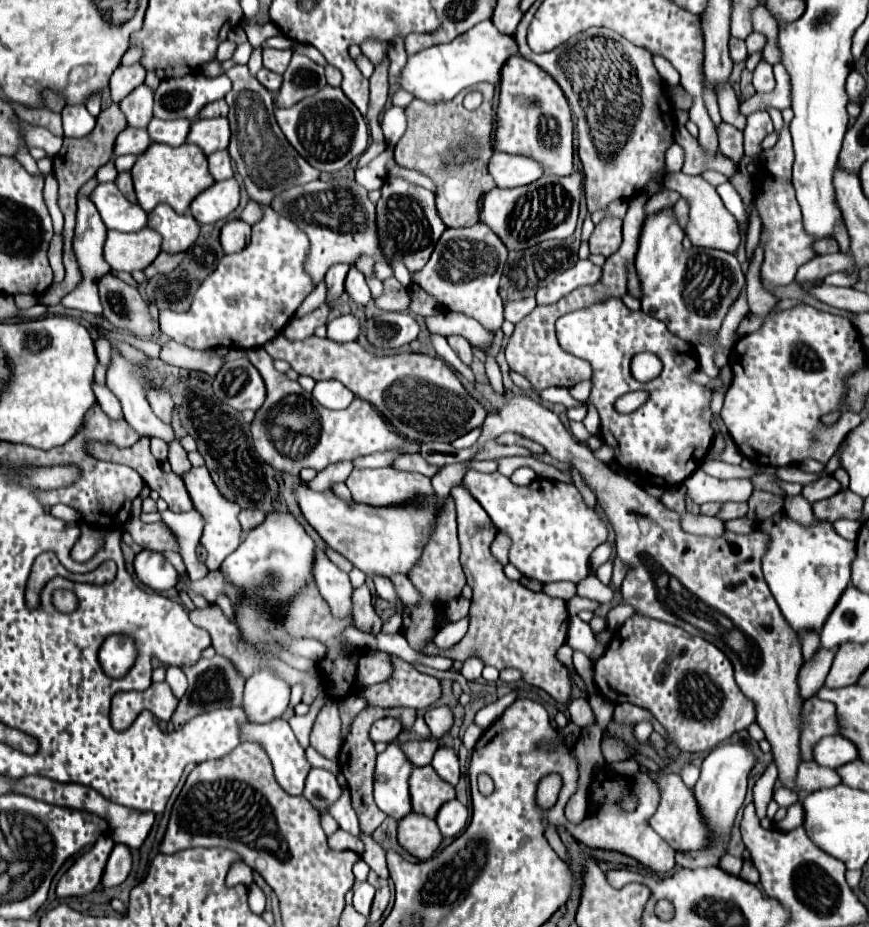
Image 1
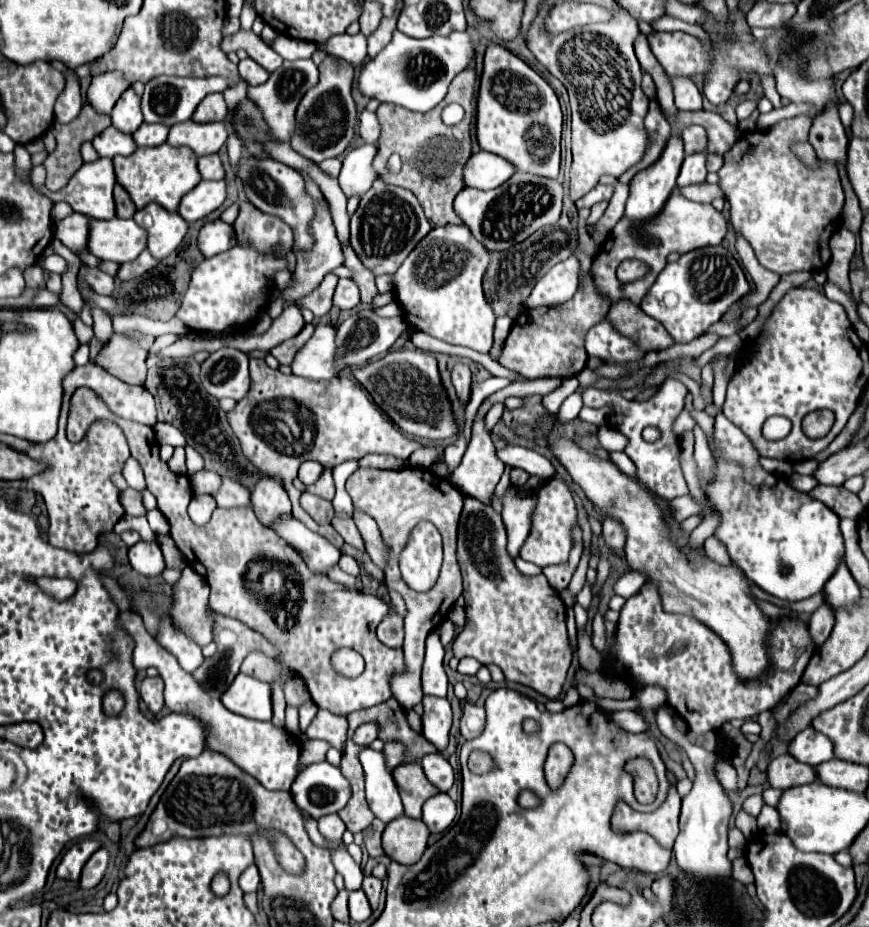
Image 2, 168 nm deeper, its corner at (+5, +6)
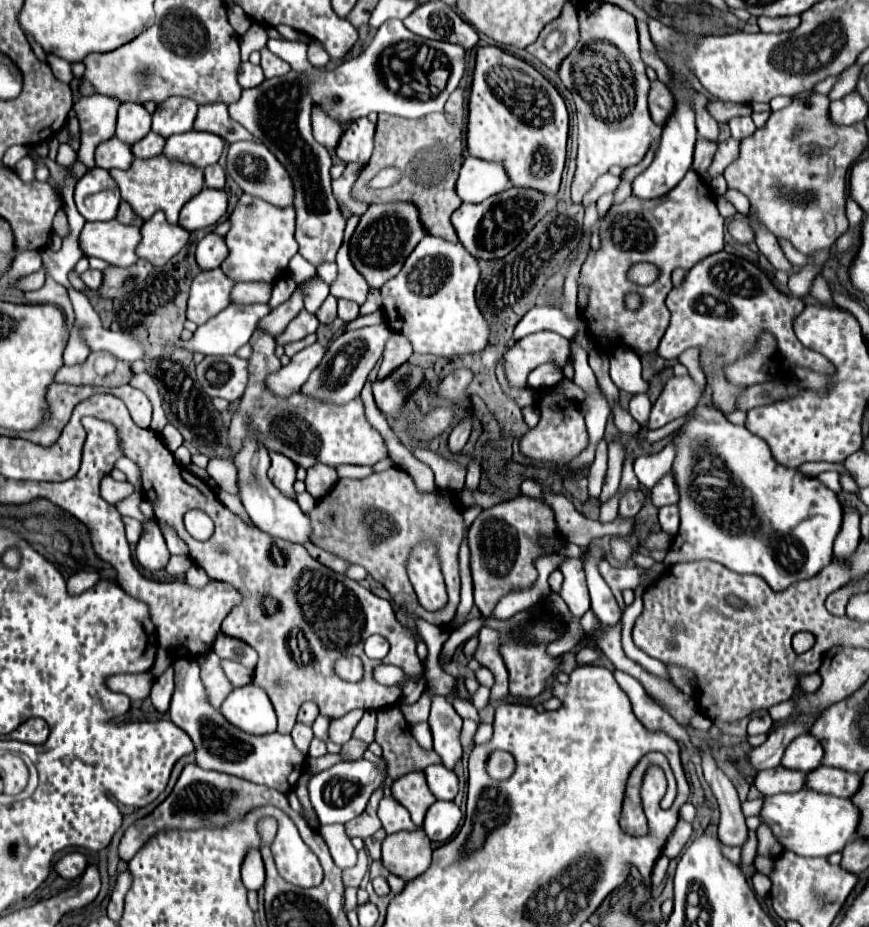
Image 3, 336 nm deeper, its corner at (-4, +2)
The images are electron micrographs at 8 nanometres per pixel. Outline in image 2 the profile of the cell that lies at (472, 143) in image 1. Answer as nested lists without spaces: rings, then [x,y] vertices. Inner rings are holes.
[[[464,69],[462,73],[458,73],[454,77],[444,101],[426,113],[414,113],[404,107],[396,107],[396,105],[388,105],[388,103],[382,103],[376,109],[378,121],[382,125],[382,133],[378,139],[378,153],[372,163],[374,171],[386,183],[410,189],[418,197],[420,205],[424,207],[424,213],[432,227],[462,225],[462,219],[454,213],[452,203],[454,203],[454,197],[464,189],[462,169],[464,169],[464,163],[468,161],[468,157],[472,155],[470,125],[472,125],[472,117],[476,111],[476,107],[474,107],[476,91],[478,91],[476,73],[472,69]],[[454,101],[464,107],[466,115],[458,125],[448,127],[442,123],[440,111],[448,103],[454,103]],[[392,153],[398,153],[402,157],[400,173],[388,173],[388,169],[386,169],[386,161]]]

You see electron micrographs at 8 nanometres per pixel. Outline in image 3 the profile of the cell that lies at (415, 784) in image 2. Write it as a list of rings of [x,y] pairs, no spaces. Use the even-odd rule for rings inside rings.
[[[413,771],[413,773],[399,777],[391,785],[391,793],[403,807],[407,807],[407,811],[411,813],[411,821],[417,827],[423,825],[423,817],[427,809],[437,801],[427,787],[423,771]]]

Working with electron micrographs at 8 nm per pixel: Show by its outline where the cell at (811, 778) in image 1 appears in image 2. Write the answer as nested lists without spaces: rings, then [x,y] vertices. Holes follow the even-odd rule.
[[[780,755],[770,761],[766,769],[766,781],[774,789],[790,789],[816,781],[816,771],[810,765],[796,761],[792,755]]]

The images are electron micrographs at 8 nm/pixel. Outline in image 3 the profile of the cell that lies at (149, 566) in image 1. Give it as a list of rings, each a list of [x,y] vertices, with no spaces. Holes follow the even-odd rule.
[[[149,521],[143,525],[143,535],[137,543],[135,549],[135,557],[139,561],[139,565],[147,571],[161,571],[165,569],[165,565],[169,563],[169,549],[165,545],[165,539],[161,535],[161,529],[155,521]]]

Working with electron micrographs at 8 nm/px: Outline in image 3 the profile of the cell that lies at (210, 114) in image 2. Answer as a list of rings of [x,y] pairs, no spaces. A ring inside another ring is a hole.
[[[209,103],[201,105],[195,121],[197,131],[209,131],[227,139],[227,143],[235,141],[257,141],[251,133],[247,133],[237,121],[233,121],[227,113],[225,103]]]

